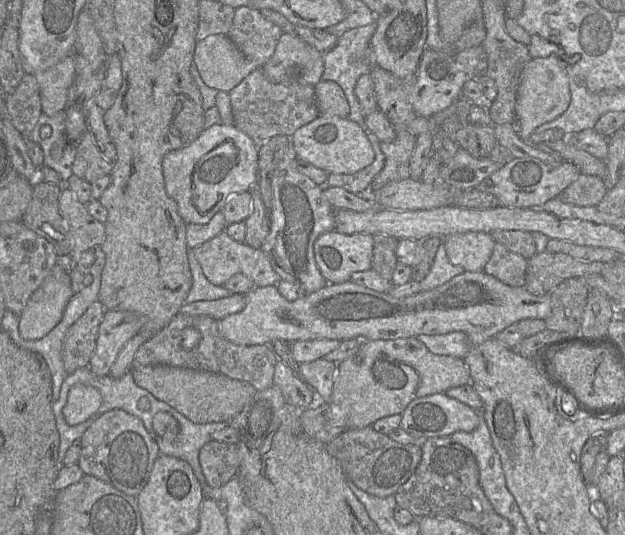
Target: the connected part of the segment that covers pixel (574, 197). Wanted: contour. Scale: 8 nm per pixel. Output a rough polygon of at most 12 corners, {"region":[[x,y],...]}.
{"region":[[579,173],[558,198],[597,207],[607,192],[603,178]]}

